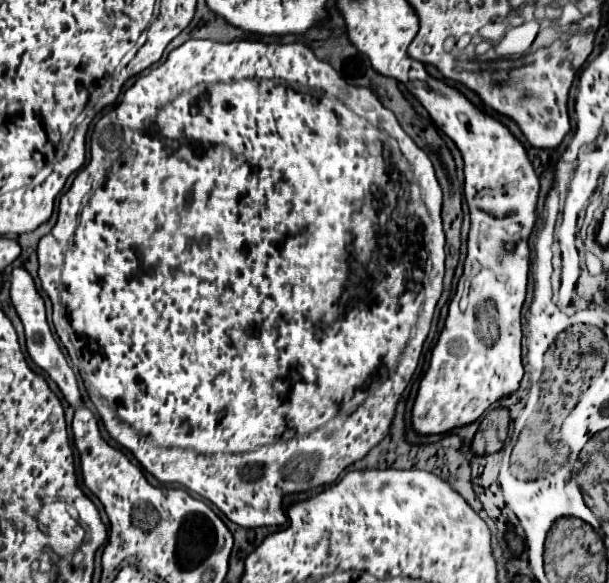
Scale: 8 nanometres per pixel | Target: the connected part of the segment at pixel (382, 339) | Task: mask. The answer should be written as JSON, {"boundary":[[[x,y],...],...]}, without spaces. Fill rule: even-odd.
{"boundary":[[[189,39],[181,47],[173,49],[167,57],[167,61],[143,77],[135,81],[133,87],[129,87],[123,95],[123,99],[105,113],[93,127],[91,135],[91,159],[89,163],[77,173],[73,185],[59,201],[59,219],[51,233],[47,233],[37,247],[39,255],[39,279],[43,291],[49,295],[53,312],[52,321],[55,332],[63,345],[67,347],[67,353],[73,361],[73,365],[79,369],[81,379],[85,381],[85,387],[89,391],[91,401],[95,403],[105,429],[109,435],[127,447],[135,459],[141,463],[145,471],[149,471],[153,477],[157,477],[161,483],[179,483],[190,494],[205,497],[213,505],[217,505],[229,521],[241,525],[241,527],[281,527],[287,523],[287,515],[283,509],[283,499],[293,493],[303,493],[309,489],[315,489],[319,485],[335,483],[337,477],[355,461],[367,457],[367,453],[377,447],[389,433],[395,419],[397,403],[407,389],[419,357],[423,349],[423,341],[427,339],[429,325],[433,319],[435,305],[441,297],[443,289],[443,273],[445,273],[445,235],[441,225],[441,189],[433,171],[433,163],[427,153],[419,149],[409,135],[401,129],[401,125],[395,121],[395,115],[381,105],[381,101],[365,87],[353,87],[349,85],[329,63],[319,61],[315,53],[301,42],[289,43],[289,45],[265,45],[261,41],[231,41],[231,43],[219,43],[211,39]]]}

